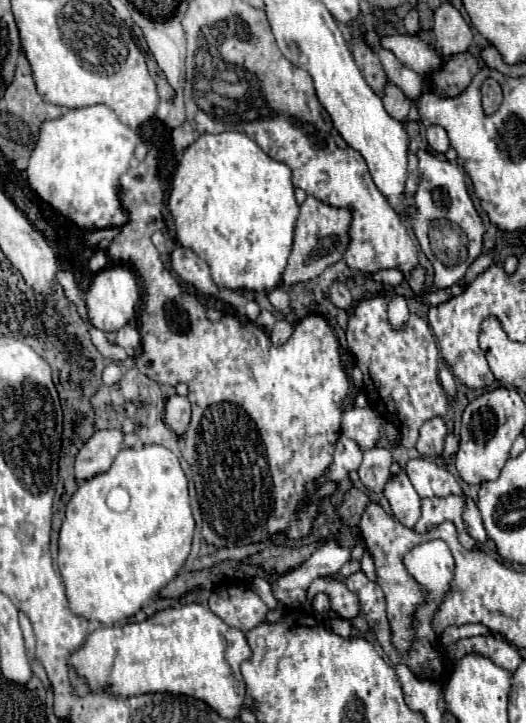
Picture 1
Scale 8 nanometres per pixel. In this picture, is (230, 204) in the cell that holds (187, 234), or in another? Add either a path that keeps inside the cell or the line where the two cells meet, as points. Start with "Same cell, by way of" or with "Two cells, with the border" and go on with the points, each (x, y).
Same cell, by way of (199, 226)

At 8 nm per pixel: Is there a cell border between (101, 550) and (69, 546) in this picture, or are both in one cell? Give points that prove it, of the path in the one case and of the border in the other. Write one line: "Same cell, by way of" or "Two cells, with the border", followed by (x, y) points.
Same cell, by way of (84, 540)

